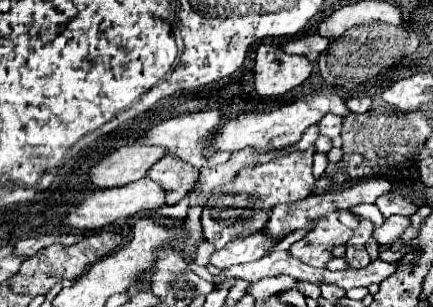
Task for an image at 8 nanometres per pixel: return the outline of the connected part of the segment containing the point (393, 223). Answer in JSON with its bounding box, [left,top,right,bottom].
[374,216,410,244]

